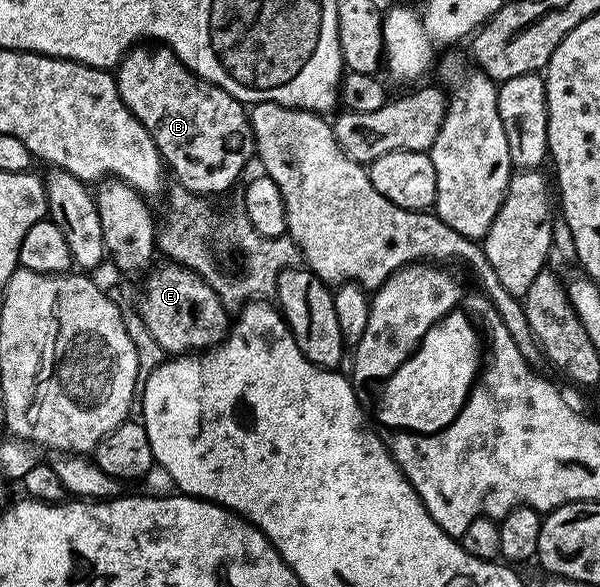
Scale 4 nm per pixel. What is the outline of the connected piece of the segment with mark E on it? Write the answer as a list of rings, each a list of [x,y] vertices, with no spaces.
[[[171,261],[163,263],[163,267],[155,266],[145,276],[142,296],[136,300],[136,308],[148,332],[170,357],[201,353],[218,346],[232,326],[231,312],[212,291],[211,285],[192,269]]]

